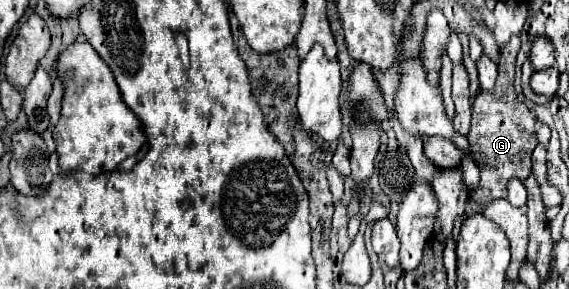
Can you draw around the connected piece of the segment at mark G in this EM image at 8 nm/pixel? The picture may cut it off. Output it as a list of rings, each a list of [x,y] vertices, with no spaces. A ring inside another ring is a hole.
[[[513,35],[505,47],[501,47],[499,77],[493,91],[479,91],[473,103],[473,121],[469,131],[469,145],[477,153],[477,165],[481,167],[481,187],[471,193],[475,201],[491,201],[505,197],[505,185],[509,179],[527,179],[531,175],[531,153],[537,145],[535,115],[517,99],[513,89],[515,57],[521,39]]]

